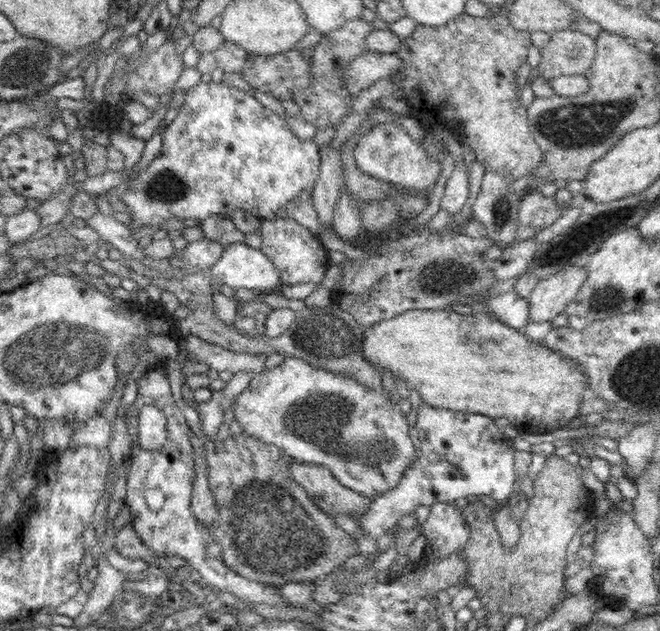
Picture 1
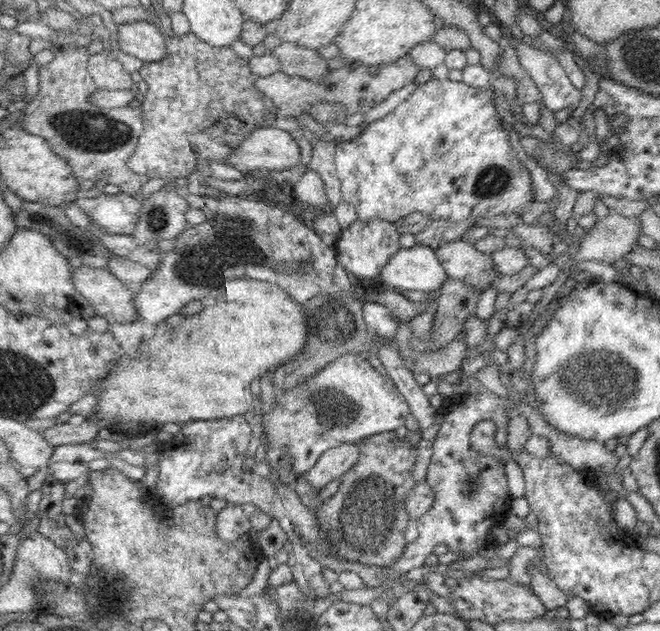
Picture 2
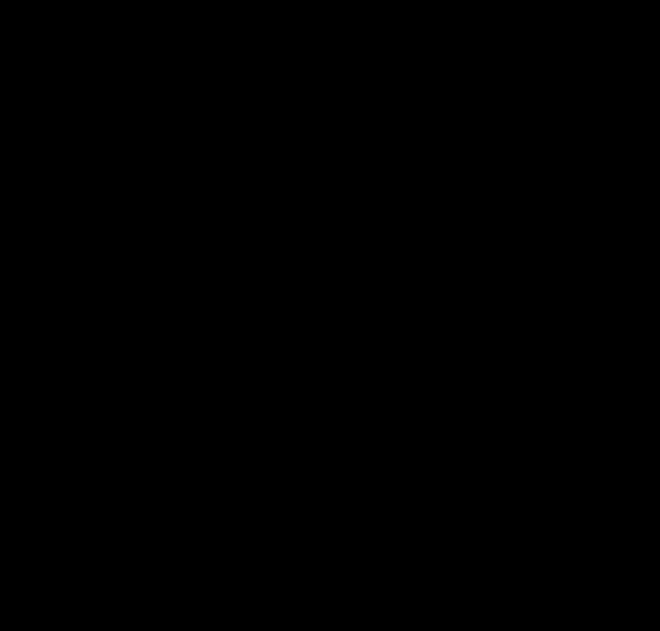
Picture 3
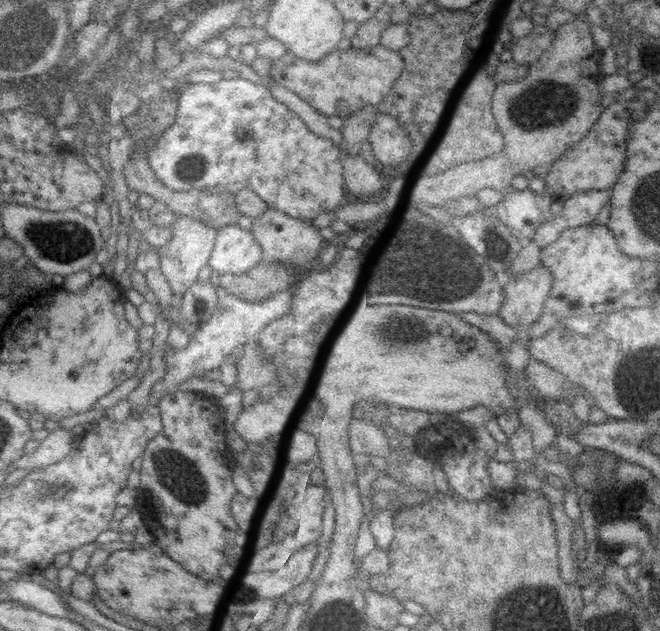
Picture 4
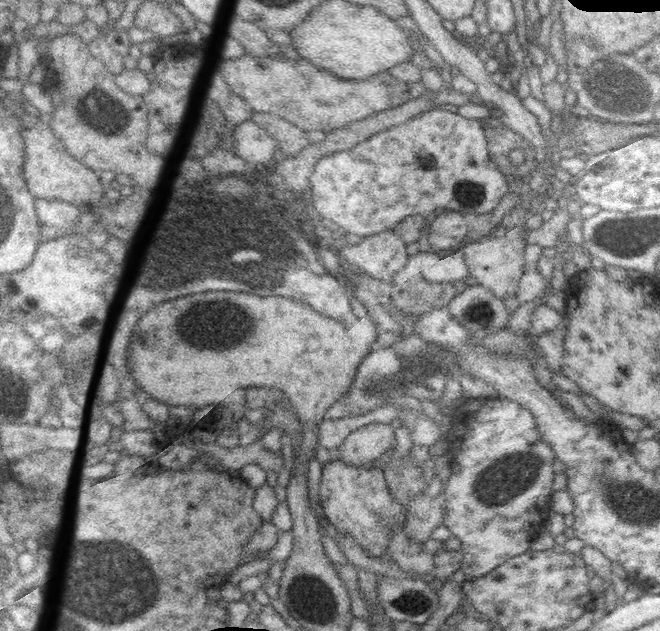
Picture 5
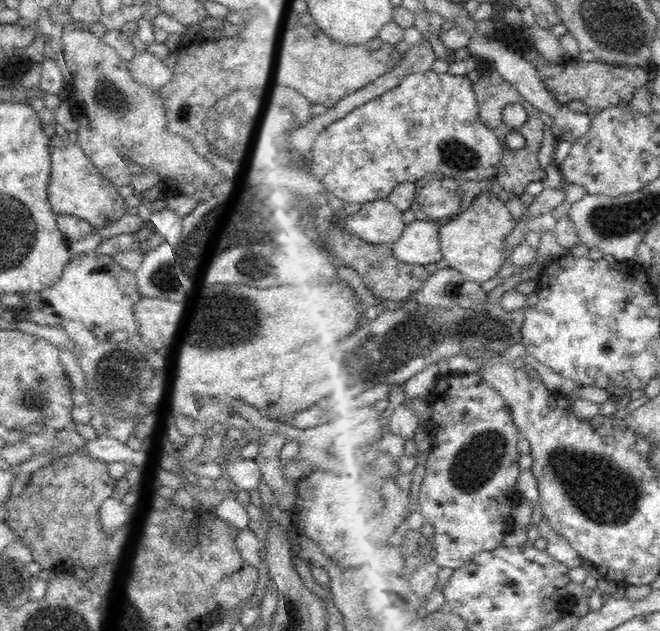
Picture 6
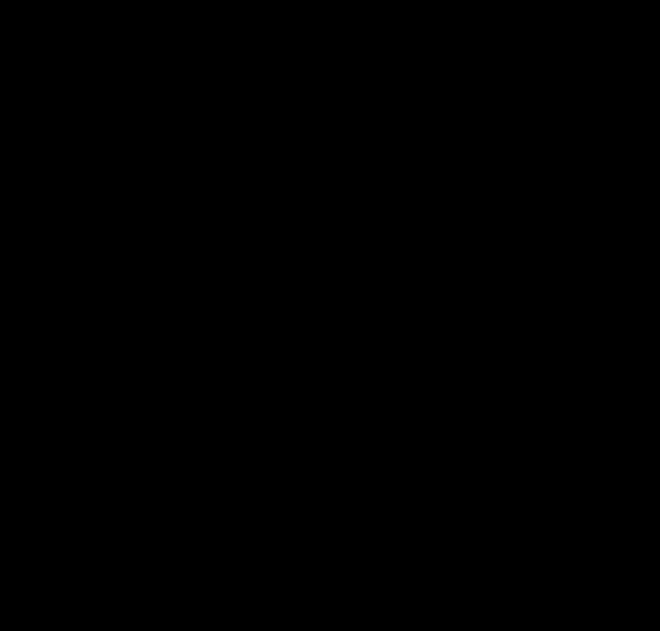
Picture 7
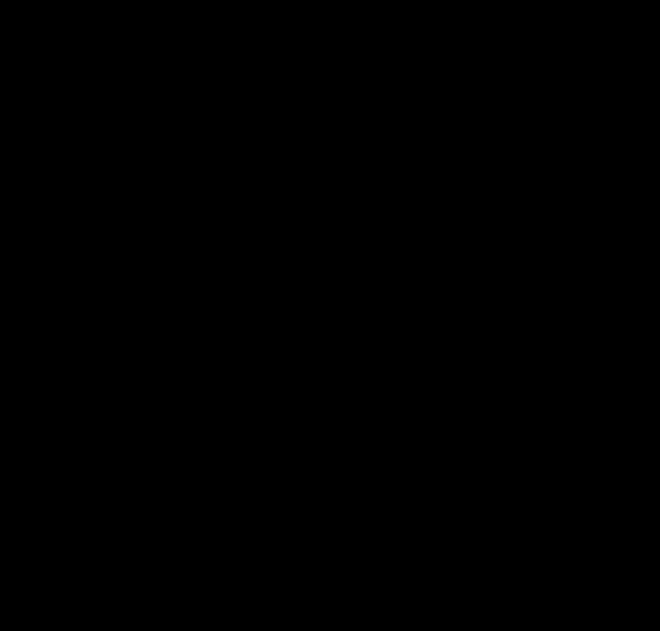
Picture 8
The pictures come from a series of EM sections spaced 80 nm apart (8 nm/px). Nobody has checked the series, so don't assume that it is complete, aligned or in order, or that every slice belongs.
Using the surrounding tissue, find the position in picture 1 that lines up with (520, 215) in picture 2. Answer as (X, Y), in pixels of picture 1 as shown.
(146, 214)

